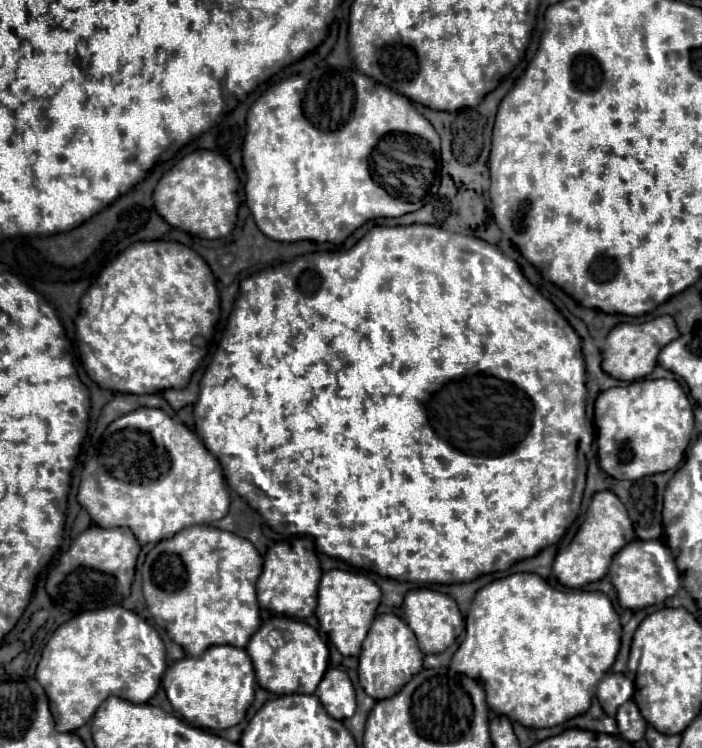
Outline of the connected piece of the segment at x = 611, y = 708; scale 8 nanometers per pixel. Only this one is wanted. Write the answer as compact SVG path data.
M608 672L600 680L598 692L596 692L598 702L602 704L608 716L614 716L618 706L630 700L632 694L634 694L634 682L630 682L624 674L618 674L618 672Z

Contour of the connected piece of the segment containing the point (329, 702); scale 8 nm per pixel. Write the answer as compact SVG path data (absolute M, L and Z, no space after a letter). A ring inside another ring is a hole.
M329 667L327 669L326 676L322 678L314 694L320 698L326 712L334 716L336 720L350 718L356 710L354 686L348 674L339 668Z

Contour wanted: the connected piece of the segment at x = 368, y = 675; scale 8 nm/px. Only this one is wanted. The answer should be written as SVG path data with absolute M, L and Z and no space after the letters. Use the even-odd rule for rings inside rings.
M378 614L362 644L360 664L358 664L360 686L374 700L390 698L404 684L408 684L414 674L418 674L422 670L422 658L424 658L424 654L420 652L416 636L408 628L408 624L404 620L400 620L396 614Z

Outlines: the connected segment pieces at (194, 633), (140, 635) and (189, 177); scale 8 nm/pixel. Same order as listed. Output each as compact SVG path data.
M190 526L190 528L184 528L182 532L178 532L176 536L158 542L156 548L152 548L148 552L148 556L144 560L144 566L142 566L142 588L144 588L144 598L146 598L146 604L148 604L148 610L150 610L152 618L154 618L154 622L156 622L156 626L164 628L166 634L176 644L180 644L186 654L200 656L208 646L214 646L214 644L232 644L232 646L238 646L238 648L244 648L248 644L250 636L260 626L260 612L258 612L258 600L256 600L256 580L258 580L260 572L262 572L262 558L246 538L240 538L240 536L232 534L232 532L218 530L218 528L212 528L212 526Z
M106 606L74 616L52 634L52 638L42 650L36 668L36 680L48 694L50 708L56 720L56 730L74 732L92 718L96 708L108 696L118 696L136 704L148 702L156 694L164 670L166 670L166 648L160 634L136 612L126 610L122 606Z
M196 150L172 166L158 182L154 194L156 212L174 228L214 240L228 236L238 212L238 178L232 164L210 150Z

